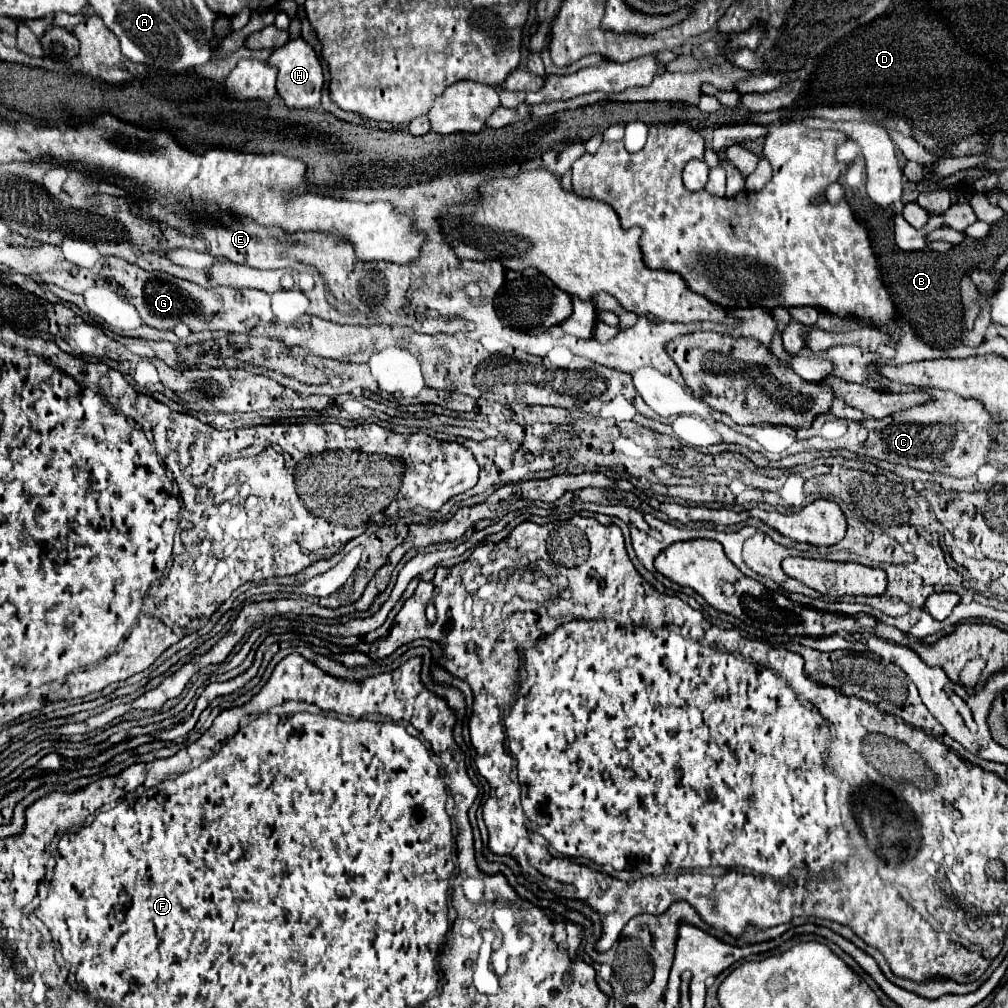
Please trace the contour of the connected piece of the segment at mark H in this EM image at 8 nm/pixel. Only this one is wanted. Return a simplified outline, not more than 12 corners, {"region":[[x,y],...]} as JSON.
{"region":[[304,39],[272,51],[278,95],[318,107],[322,65]]}

